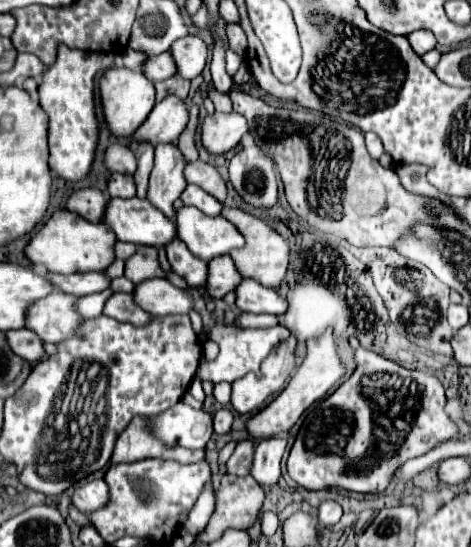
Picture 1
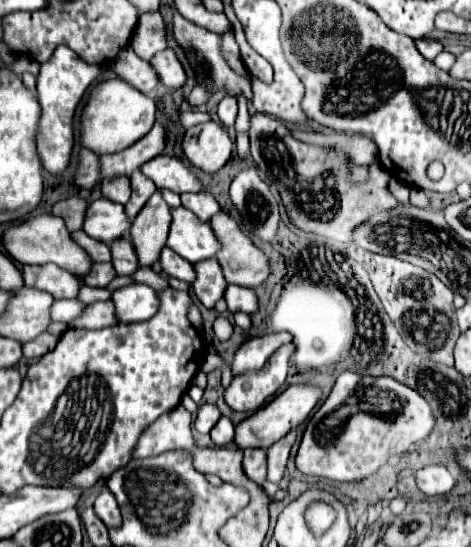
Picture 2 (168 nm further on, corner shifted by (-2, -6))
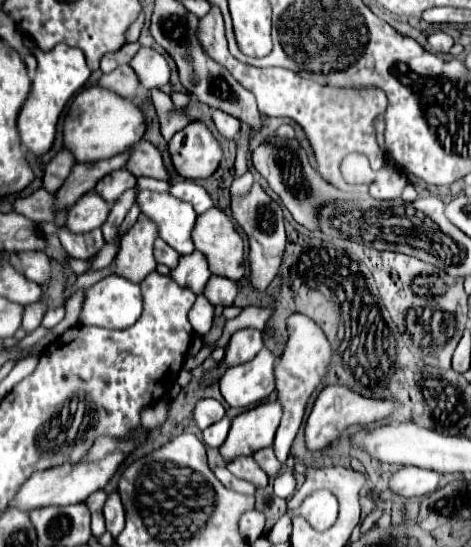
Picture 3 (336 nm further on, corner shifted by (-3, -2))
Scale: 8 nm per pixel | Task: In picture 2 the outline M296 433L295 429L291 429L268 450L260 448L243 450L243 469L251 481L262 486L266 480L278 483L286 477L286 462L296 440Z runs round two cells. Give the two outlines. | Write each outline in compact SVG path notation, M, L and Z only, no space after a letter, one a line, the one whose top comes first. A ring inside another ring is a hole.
M291 429L287 435L282 439L276 441L274 445L270 446L267 453L267 480L278 483L283 477L286 477L288 456L290 456L290 449L296 440L295 429Z
M260 448L243 450L243 469L251 481L264 485L267 480L267 453Z

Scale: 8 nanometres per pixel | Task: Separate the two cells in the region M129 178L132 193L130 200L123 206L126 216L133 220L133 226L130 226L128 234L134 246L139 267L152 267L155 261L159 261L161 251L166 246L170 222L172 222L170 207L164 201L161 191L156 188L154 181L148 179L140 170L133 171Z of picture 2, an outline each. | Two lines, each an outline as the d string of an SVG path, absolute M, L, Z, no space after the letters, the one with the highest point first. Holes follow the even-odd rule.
M140 170L133 171L129 175L131 181L132 193L130 200L124 204L126 216L129 216L130 220L134 220L138 216L138 212L144 208L148 199L152 197L153 193L158 188L154 184L154 181L148 179L146 175L143 175Z
M157 189L144 208L138 212L138 216L133 220L133 226L130 226L128 232L139 267L152 267L155 261L159 261L161 251L166 246L170 222L172 222L170 207L164 201L160 189Z

